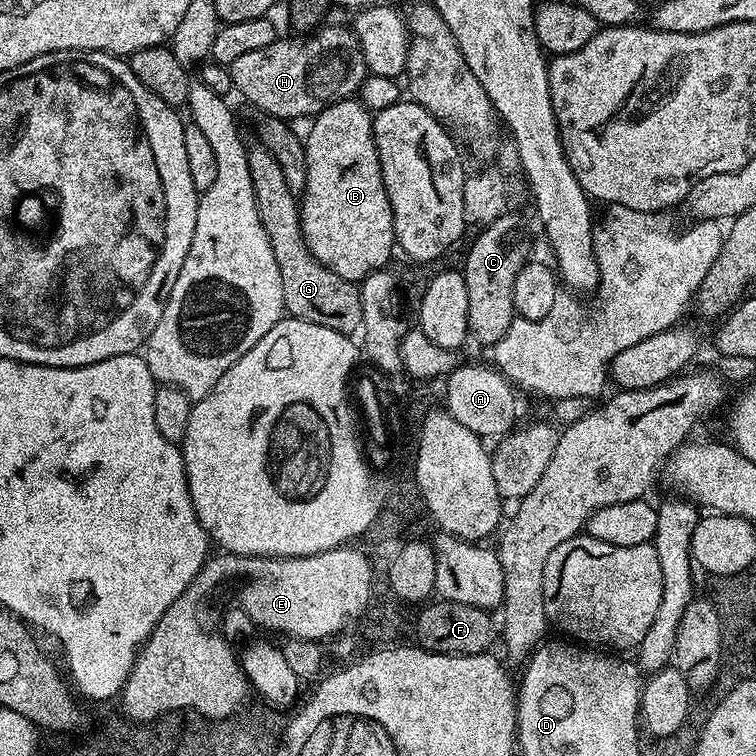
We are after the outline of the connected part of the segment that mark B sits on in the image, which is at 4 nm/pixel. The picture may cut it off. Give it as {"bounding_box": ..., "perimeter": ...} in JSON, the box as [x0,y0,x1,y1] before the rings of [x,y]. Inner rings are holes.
{"bounding_box":[299,98,396,282],"perimeter":[[[353,98],[351,100],[343,100],[342,102],[334,102],[329,104],[327,108],[323,108],[322,111],[311,121],[312,129],[309,130],[308,136],[303,137],[304,141],[304,153],[306,154],[306,190],[302,199],[299,201],[300,206],[300,225],[302,226],[302,234],[304,235],[304,241],[308,243],[308,248],[314,254],[314,258],[318,258],[318,262],[322,262],[322,266],[326,266],[330,270],[334,270],[334,274],[338,274],[342,278],[353,282],[359,282],[367,278],[371,272],[381,271],[385,267],[384,264],[392,256],[392,248],[394,252],[394,245],[396,244],[396,235],[394,234],[394,214],[390,210],[390,198],[386,194],[386,186],[382,180],[382,166],[380,165],[380,159],[378,158],[378,150],[376,149],[376,143],[374,142],[374,126],[372,125],[373,113],[368,111],[366,105],[360,103],[359,99]]]}

